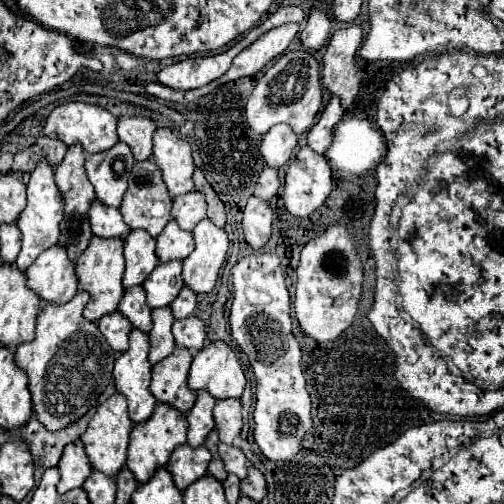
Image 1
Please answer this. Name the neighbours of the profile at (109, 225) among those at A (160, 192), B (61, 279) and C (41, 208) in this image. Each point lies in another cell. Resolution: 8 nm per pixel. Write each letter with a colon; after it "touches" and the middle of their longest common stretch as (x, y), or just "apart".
A: touches (123, 219)
B: apart
C: apart

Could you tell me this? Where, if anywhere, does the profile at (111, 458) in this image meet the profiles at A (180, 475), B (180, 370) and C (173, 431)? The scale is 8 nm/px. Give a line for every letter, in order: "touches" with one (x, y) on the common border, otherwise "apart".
A: apart
B: apart
C: touches (127, 445)

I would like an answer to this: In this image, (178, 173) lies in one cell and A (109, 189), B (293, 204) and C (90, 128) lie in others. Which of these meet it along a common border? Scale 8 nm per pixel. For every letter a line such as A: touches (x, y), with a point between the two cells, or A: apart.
A: apart
B: apart
C: apart

